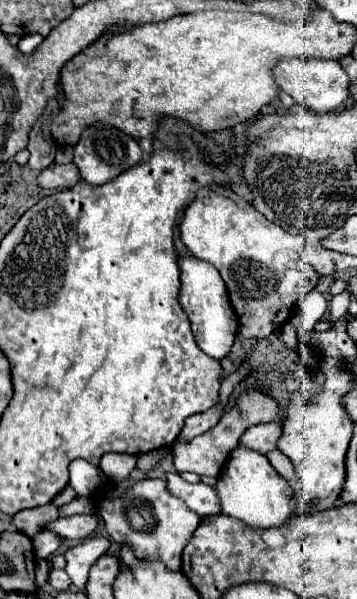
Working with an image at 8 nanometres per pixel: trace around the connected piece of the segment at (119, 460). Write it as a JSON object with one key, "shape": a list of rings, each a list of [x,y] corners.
{"shape":[[[106,453],[100,461],[100,469],[106,473],[106,477],[112,483],[120,483],[126,477],[130,477],[130,473],[136,467],[136,457],[134,455],[120,455],[120,453]]]}

